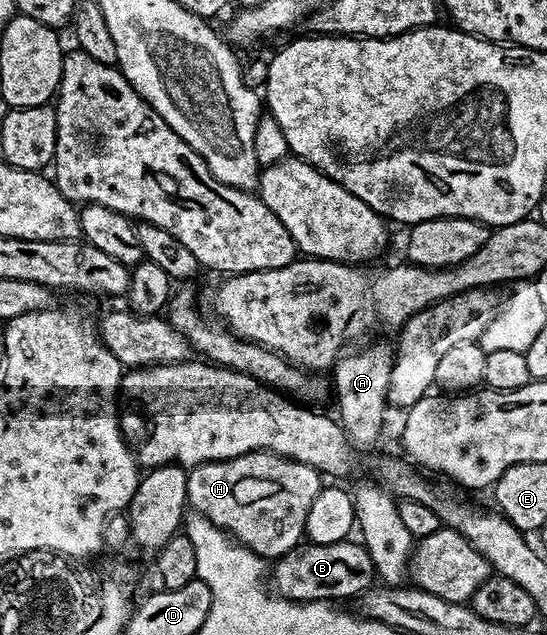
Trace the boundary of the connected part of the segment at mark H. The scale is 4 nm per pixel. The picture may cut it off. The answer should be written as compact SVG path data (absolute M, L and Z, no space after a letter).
M251 451L233 459L199 463L188 471L186 493L188 507L195 514L219 527L238 543L243 543L252 552L265 561L281 559L295 547L301 546L305 538L306 517L310 517L310 509L320 495L322 476L310 465L302 465L293 459L284 459L271 451Z

